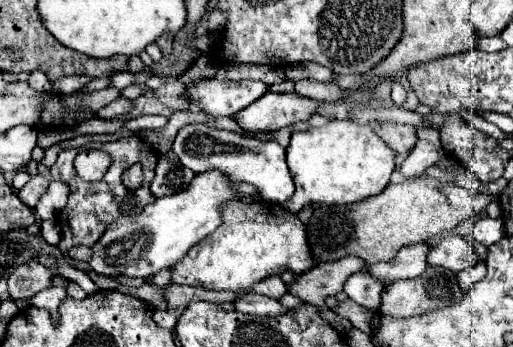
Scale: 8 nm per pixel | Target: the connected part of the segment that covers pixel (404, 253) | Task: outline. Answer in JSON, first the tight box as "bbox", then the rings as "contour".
{"bbox":[368,244,430,284],"contour":[[[412,244],[406,248],[400,248],[396,258],[390,262],[380,262],[374,266],[368,266],[370,274],[382,280],[384,284],[390,284],[400,278],[416,278],[426,270],[426,258],[430,252],[430,244]]]}

